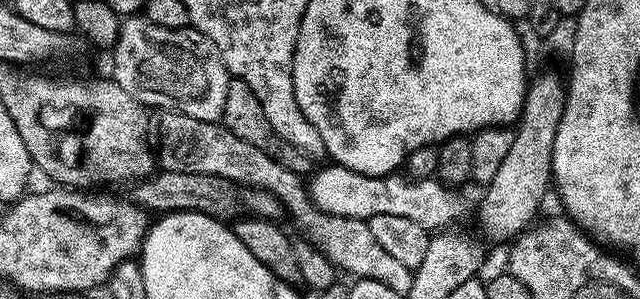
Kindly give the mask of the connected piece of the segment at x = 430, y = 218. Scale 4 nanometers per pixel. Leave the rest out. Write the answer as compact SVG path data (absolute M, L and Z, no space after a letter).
M327 164L324 170L318 170L314 171L309 182L310 205L316 210L328 211L333 217L369 219L373 216L405 216L407 220L421 224L421 228L425 228L428 232L439 232L450 227L447 225L457 221L463 214L463 202L455 191L458 189L448 188L435 176L402 178L402 173L399 172L385 176L363 176L338 164Z

